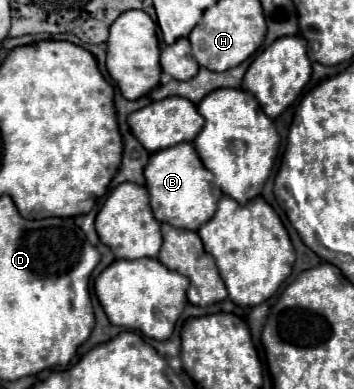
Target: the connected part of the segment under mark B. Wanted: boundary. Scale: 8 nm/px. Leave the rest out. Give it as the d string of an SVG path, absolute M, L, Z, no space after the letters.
M181 142L173 148L155 152L145 168L147 190L151 196L151 210L159 222L167 222L181 230L199 230L205 220L217 210L217 200L223 196L215 176L201 164L193 144Z

